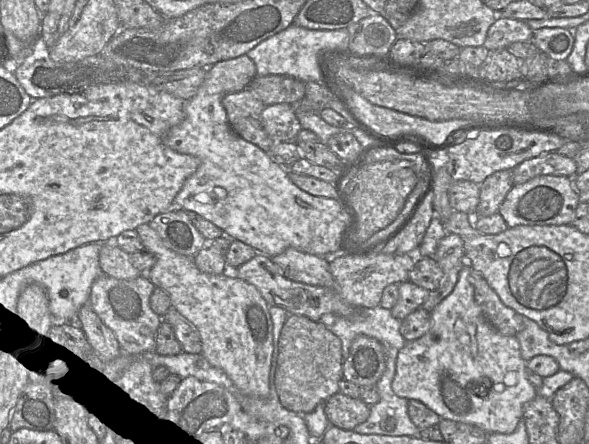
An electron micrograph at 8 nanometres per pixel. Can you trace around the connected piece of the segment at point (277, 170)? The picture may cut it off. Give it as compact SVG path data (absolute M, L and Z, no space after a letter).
M246 54L236 58L219 61L209 68L205 80L203 81L197 93L185 102L184 119L178 125L169 130L165 137L165 144L179 153L192 155L199 158L200 166L196 172L185 181L182 188L175 196L173 205L178 206L185 211L192 211L197 213L198 215L221 228L224 234L231 240L239 240L245 244L248 244L249 246L253 247L257 253L267 255L270 258L282 253L287 248L295 248L305 253L331 258L342 252L340 248L340 239L344 229L344 211L339 199L314 196L298 188L290 180L288 169L275 163L270 158L270 156L257 145L241 138L237 133L234 132L228 122L227 113L222 104L223 97L230 92L237 92L247 88L255 76L256 66Z

